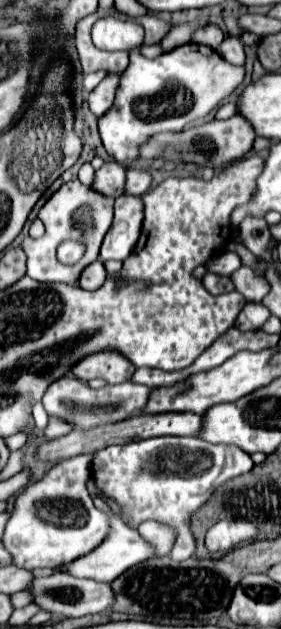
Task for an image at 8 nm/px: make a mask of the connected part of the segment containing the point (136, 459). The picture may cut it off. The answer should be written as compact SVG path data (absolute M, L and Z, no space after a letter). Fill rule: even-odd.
M152 437L126 445L112 445L92 455L92 481L98 489L96 497L114 499L122 509L122 519L136 529L144 521L160 521L176 529L176 541L170 557L184 561L194 555L194 537L190 531L190 515L206 503L214 489L230 477L248 473L254 467L248 453L232 445L212 445L198 437Z

